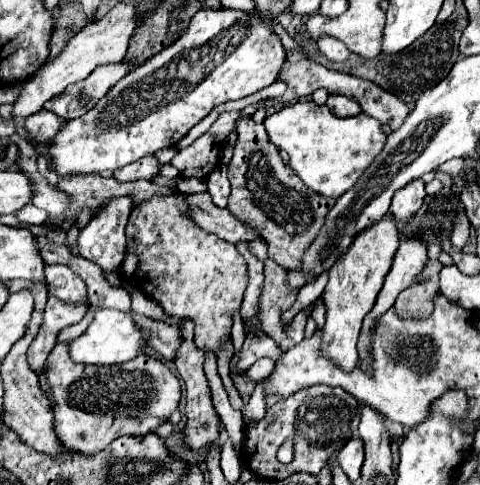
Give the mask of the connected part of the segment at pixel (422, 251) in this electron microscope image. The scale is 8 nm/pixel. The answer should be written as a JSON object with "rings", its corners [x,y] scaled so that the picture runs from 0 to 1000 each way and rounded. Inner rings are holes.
{"rings":[[[848,493],[848,501],[831,505],[819,546],[815,546],[815,559],[806,563],[798,596],[785,608],[785,625],[773,637],[773,645],[765,649],[765,658],[756,662],[756,682],[748,695],[748,728],[760,744],[760,753],[769,748],[765,691],[773,691],[773,666],[781,666],[781,658],[790,649],[798,649],[823,625],[827,608],[835,600],[844,600],[865,579],[865,571],[890,551],[890,538],[894,538],[890,509],[881,509],[881,501],[873,501],[865,493]]]}

